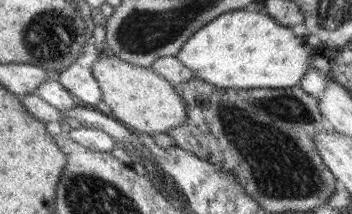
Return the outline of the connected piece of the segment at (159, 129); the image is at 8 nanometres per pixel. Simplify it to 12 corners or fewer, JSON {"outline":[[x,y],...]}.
{"outline":[[104,52],[92,73],[111,117],[168,134],[187,119],[155,67]]}

